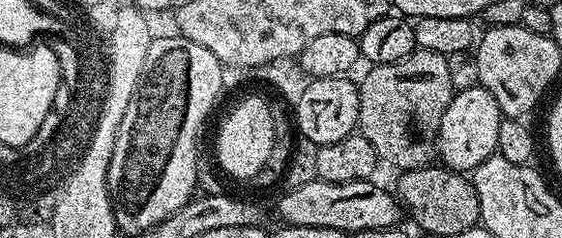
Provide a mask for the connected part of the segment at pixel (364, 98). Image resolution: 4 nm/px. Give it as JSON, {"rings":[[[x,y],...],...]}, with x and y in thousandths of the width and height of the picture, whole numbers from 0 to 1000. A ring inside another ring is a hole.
{"rings":[[[740,206],[714,256],[665,269],[644,328],[635,349],[637,563],[664,609],[680,681],[683,668],[708,710],[762,697],[778,634],[785,492],[806,395],[795,235]]]}

